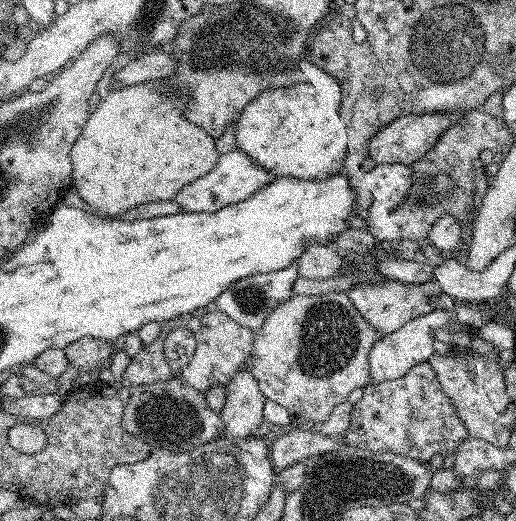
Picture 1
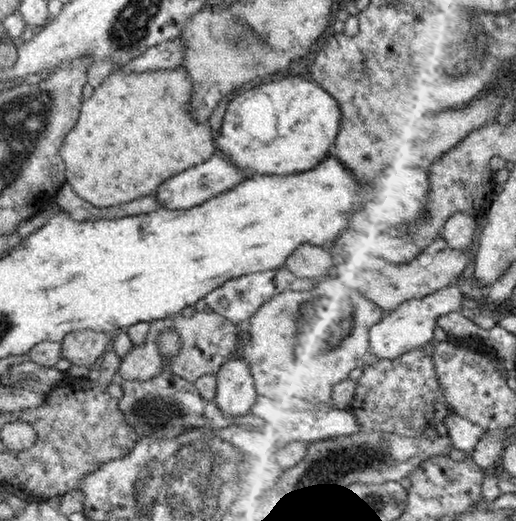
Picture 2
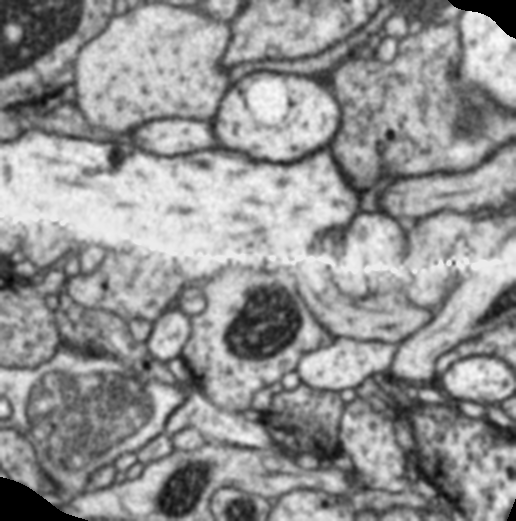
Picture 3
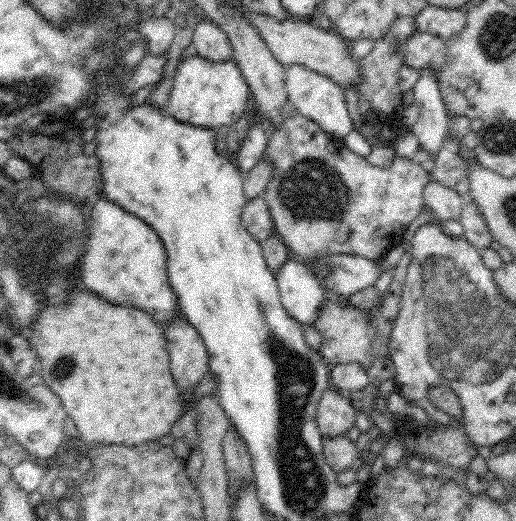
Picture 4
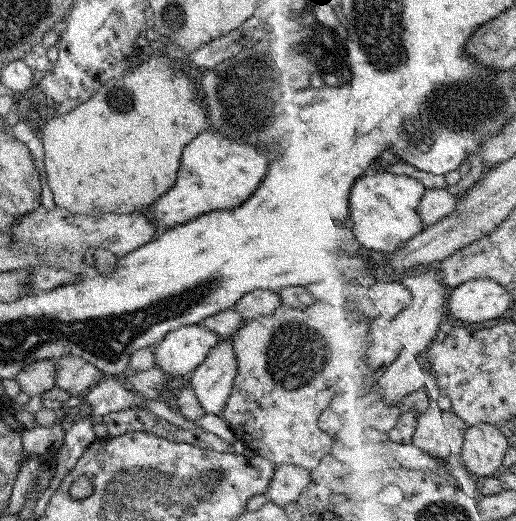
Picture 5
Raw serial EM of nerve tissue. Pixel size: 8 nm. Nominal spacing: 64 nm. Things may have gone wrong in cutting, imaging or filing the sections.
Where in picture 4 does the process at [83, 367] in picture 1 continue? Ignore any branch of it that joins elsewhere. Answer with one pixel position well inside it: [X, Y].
[335, 415]

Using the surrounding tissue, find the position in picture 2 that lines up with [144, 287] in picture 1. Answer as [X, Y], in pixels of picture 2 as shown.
[133, 282]

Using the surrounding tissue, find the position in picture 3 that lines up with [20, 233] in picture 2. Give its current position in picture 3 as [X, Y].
[5, 119]

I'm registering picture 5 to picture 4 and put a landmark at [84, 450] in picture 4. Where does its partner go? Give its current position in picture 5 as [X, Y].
[35, 126]

